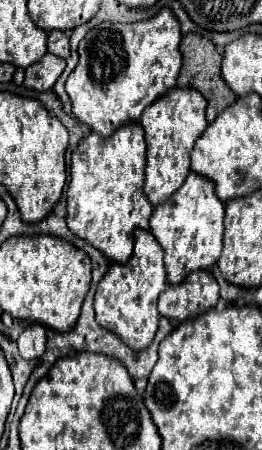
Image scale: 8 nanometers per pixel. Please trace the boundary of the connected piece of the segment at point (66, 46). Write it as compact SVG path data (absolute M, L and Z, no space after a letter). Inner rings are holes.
M50 31L48 33L48 51L60 59L70 57L70 39L64 31Z

